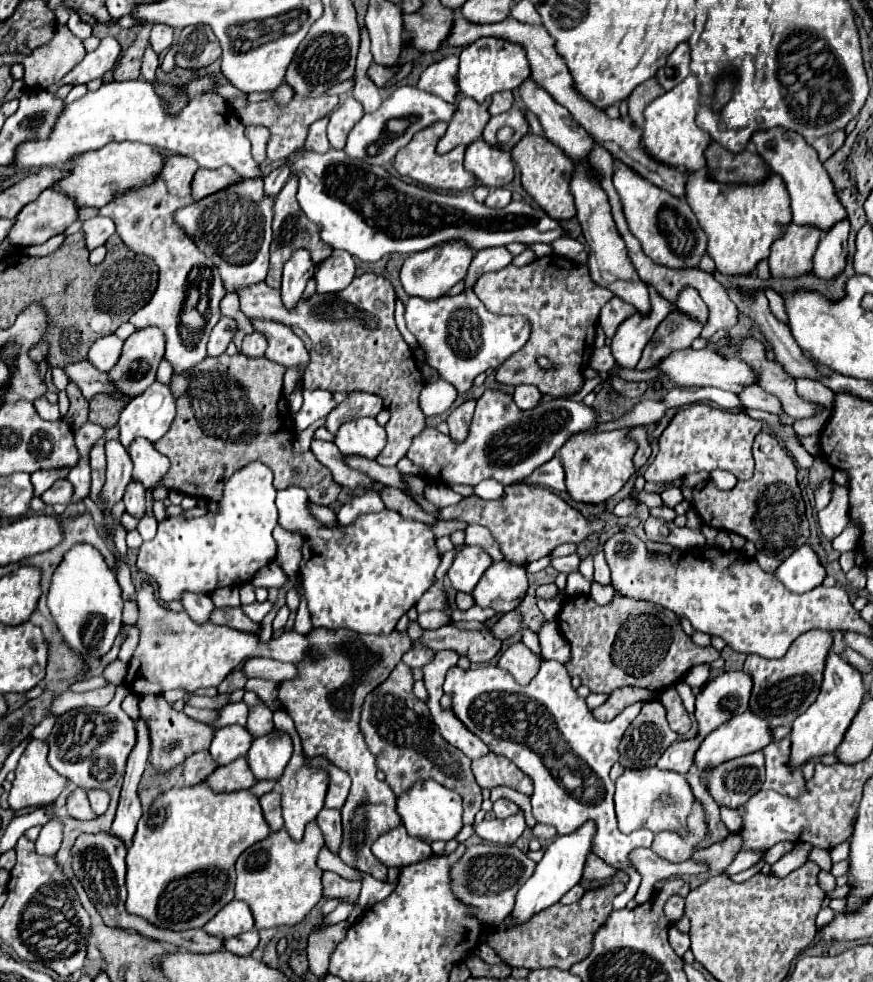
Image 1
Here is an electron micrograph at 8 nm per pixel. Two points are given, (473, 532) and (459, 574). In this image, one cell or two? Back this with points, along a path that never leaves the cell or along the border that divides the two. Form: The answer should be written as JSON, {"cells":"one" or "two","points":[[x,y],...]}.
{"cells":"two","points":[[465,544],[481,547],[484,551],[486,551],[486,553],[488,553],[488,555],[490,555],[490,557],[493,559],[493,562]]}

